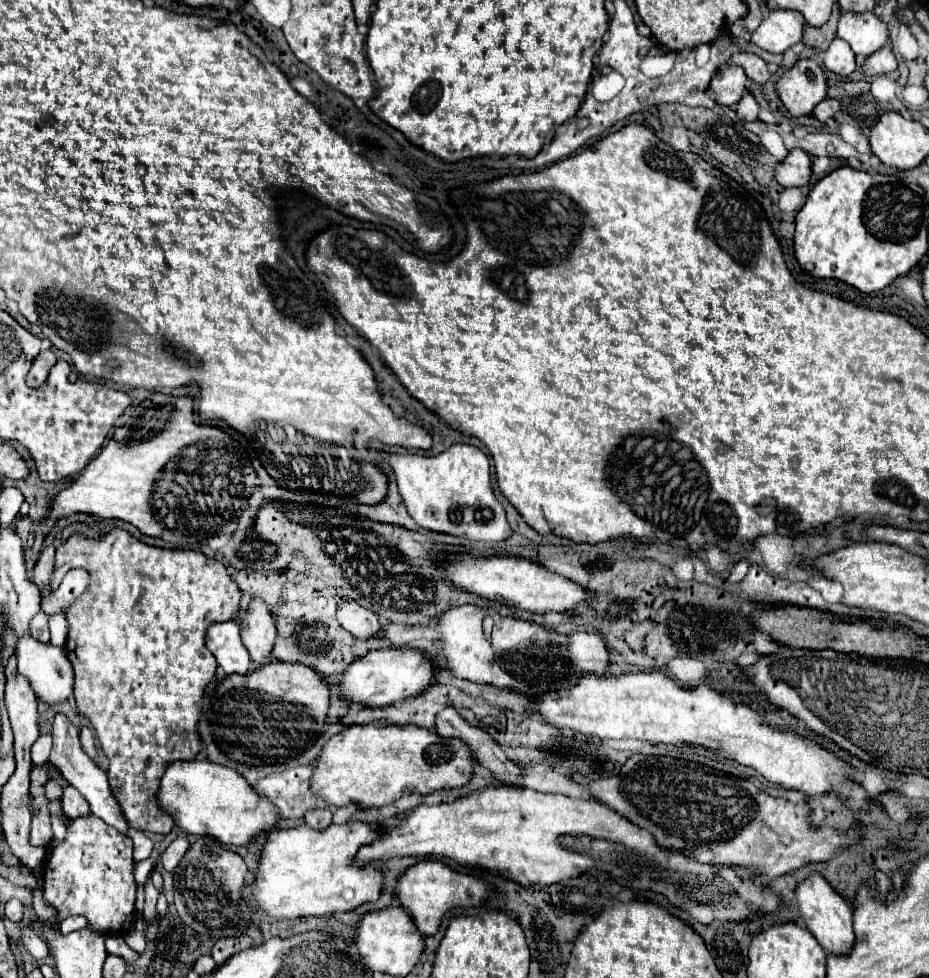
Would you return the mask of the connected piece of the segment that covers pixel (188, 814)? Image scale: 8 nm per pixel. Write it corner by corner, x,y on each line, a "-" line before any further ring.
209,760
171,762
161,778
157,800
161,808
175,818
175,824
181,830
187,834
211,836
223,844
247,846
261,832
269,832
279,826
275,804
263,800
237,770

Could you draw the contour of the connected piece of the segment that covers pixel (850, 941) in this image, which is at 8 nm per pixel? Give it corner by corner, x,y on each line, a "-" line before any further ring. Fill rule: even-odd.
813,874
811,878
797,884
797,904
809,932
817,938
817,942
825,948
825,952
835,956
847,956
851,952
855,944
851,906
825,882
821,874

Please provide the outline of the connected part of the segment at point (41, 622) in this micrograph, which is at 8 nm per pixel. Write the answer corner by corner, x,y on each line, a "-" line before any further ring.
39,612
33,620
31,620
31,628
29,634
35,636
37,640
41,640
41,644
49,644
49,628
47,628
47,614

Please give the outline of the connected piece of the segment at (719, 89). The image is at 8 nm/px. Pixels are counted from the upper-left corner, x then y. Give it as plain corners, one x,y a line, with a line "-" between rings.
729,64
721,66
719,72
711,78
709,90
717,104
721,106
735,106
747,90
747,76
743,68

